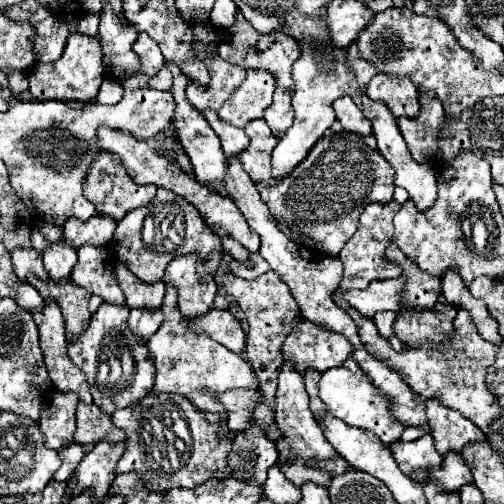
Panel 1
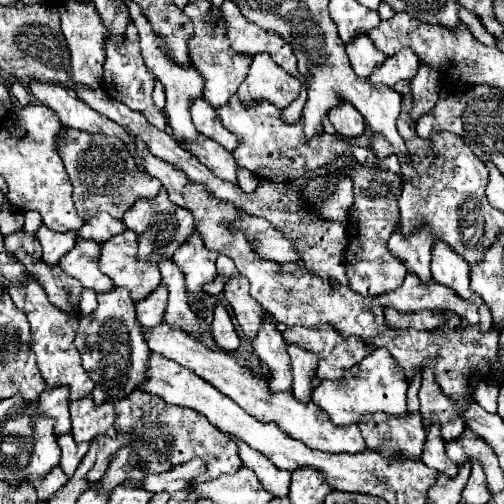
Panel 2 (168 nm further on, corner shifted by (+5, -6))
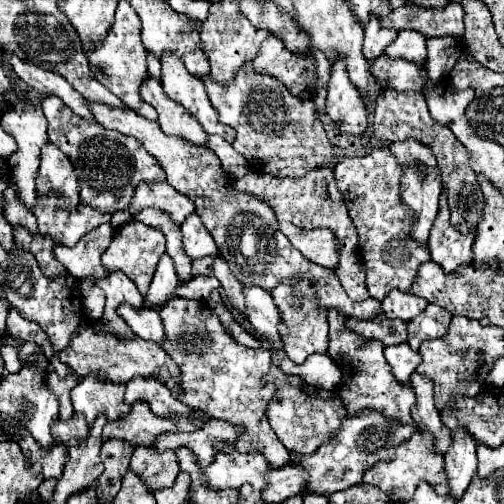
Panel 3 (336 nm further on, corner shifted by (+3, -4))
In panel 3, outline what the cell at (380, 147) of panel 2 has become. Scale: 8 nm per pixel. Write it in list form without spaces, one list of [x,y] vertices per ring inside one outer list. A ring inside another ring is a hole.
[[[384,90],[376,100],[376,112],[374,112],[374,124],[372,124],[374,136],[382,144],[394,144],[398,140],[416,140],[424,146],[428,146],[438,162],[438,172],[442,180],[442,188],[448,192],[448,206],[450,206],[450,222],[452,226],[460,226],[462,222],[468,224],[470,230],[478,228],[478,222],[484,214],[484,196],[478,186],[476,172],[470,168],[470,154],[464,148],[464,144],[446,128],[440,126],[430,114],[424,100],[424,94],[420,92],[396,92],[396,90]]]

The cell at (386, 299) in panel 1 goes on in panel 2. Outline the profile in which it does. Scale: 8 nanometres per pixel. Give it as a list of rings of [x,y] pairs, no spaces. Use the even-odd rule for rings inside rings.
[[[410,272],[406,274],[404,284],[396,292],[386,292],[382,296],[376,296],[376,302],[380,306],[392,306],[400,312],[450,310],[460,318],[466,318],[470,324],[478,324],[480,320],[474,304],[470,304],[468,300],[462,300],[460,296],[454,296],[450,288],[434,280],[430,280],[430,284],[422,284],[418,276],[410,276]]]

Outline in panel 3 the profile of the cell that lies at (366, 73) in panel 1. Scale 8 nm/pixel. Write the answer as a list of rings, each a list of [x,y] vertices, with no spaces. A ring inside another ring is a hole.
[[[370,18],[370,22],[364,26],[364,58],[374,60],[384,54],[386,46],[396,40],[396,34],[388,28],[382,28],[376,18]]]

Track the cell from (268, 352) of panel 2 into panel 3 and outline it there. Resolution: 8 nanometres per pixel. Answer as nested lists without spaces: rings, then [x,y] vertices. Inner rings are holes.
[[[246,286],[244,290],[246,302],[248,302],[248,322],[252,324],[256,336],[262,342],[268,342],[272,350],[282,350],[284,342],[278,332],[280,326],[280,312],[272,300],[270,294],[264,294],[258,286]]]

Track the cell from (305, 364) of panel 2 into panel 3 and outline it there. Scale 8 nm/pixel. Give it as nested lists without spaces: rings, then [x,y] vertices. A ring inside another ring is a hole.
[[[284,282],[284,286],[276,288],[272,294],[280,314],[280,334],[284,338],[284,350],[294,364],[302,364],[310,354],[326,354],[328,352],[328,322],[326,314],[320,314],[320,306],[316,306],[316,294],[308,282]]]

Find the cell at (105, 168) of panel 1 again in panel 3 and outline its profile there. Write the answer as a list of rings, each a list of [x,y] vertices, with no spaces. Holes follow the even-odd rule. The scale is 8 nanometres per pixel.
[[[56,96],[44,98],[42,110],[48,120],[50,142],[56,144],[64,154],[68,154],[70,162],[76,168],[82,204],[92,206],[94,210],[104,214],[114,214],[120,210],[128,210],[134,190],[140,182],[154,184],[166,180],[160,164],[142,148],[136,138],[76,118],[76,114],[72,114],[72,110],[68,110],[68,106],[64,106],[64,102],[60,102],[60,98]]]

